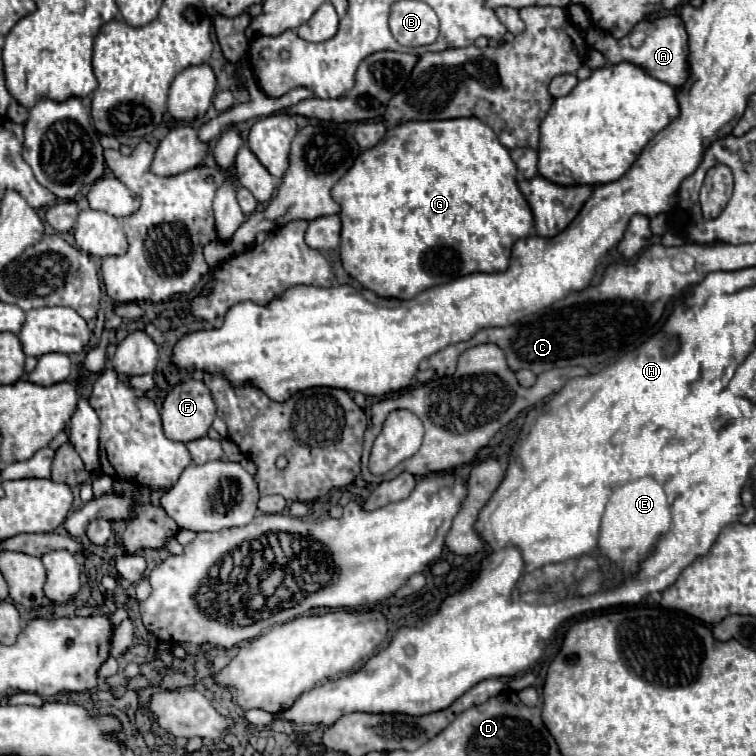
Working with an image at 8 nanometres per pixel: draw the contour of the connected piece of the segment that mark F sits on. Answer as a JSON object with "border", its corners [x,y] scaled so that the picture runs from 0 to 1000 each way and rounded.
{"border":[[[247,503],[247,505],[239,505],[234,508],[218,526],[216,532],[216,540],[213,540],[213,553],[216,553],[216,569],[218,569],[218,577],[224,582],[231,582],[231,585],[253,585],[253,582],[261,582],[261,579],[269,579],[274,577],[274,569],[279,566],[282,561],[282,553],[284,553],[284,532],[282,532],[282,524],[279,524],[279,516],[263,505],[263,503]]]}

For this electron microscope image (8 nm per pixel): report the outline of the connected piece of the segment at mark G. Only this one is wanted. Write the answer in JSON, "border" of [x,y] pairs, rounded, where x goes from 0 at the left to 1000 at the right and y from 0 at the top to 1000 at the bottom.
{"border":[[[594,156],[594,159],[544,159],[533,161],[522,169],[515,169],[509,175],[509,183],[493,198],[483,198],[472,206],[462,228],[440,246],[438,257],[440,265],[451,272],[451,347],[462,365],[467,365],[480,381],[493,384],[501,394],[546,394],[557,384],[565,384],[567,378],[581,378],[589,373],[597,373],[607,365],[618,365],[626,360],[665,360],[673,352],[676,328],[687,315],[697,315],[705,304],[705,283],[700,278],[700,270],[694,259],[689,257],[684,238],[684,220],[673,206],[673,198],[660,188],[655,175],[636,161],[634,156]]]}

